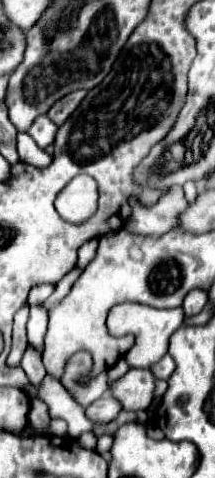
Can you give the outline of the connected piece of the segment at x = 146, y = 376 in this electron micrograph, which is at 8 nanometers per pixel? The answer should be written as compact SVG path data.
M129 369L117 383L111 385L113 397L117 397L125 411L147 409L155 391L153 373L149 369Z

